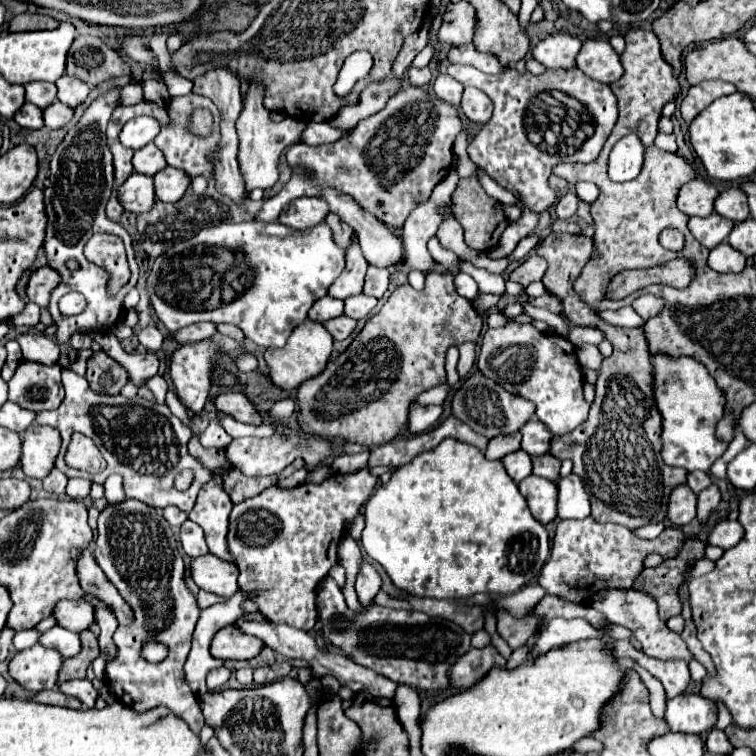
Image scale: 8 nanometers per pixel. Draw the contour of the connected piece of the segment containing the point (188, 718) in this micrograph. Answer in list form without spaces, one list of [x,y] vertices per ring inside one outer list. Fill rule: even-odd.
[[[126,499],[124,503],[108,505],[98,519],[94,557],[106,577],[134,609],[132,625],[118,626],[114,632],[118,655],[106,665],[106,681],[114,687],[116,699],[138,713],[164,705],[184,719],[194,733],[200,733],[204,727],[204,715],[182,669],[190,653],[190,641],[200,609],[196,597],[184,583],[184,561],[170,525],[156,509],[140,501]],[[148,641],[164,643],[168,647],[164,661],[148,663],[140,655]]]

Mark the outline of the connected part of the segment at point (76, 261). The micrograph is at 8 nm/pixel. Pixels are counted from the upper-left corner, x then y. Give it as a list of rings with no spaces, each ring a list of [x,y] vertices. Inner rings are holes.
[[[112,89],[98,99],[92,101],[92,105],[86,109],[84,117],[76,127],[68,131],[64,141],[58,145],[52,163],[50,163],[50,187],[44,189],[44,205],[46,205],[46,217],[48,217],[48,229],[46,229],[46,255],[48,255],[48,265],[56,269],[62,275],[62,283],[54,289],[50,297],[48,311],[58,325],[56,339],[58,343],[66,343],[72,333],[78,329],[88,329],[88,331],[104,331],[116,325],[116,321],[122,315],[122,299],[124,295],[136,285],[138,281],[138,265],[134,259],[134,249],[132,249],[132,239],[128,231],[108,219],[106,215],[106,203],[112,193],[112,183],[114,183],[114,169],[112,169],[112,153],[106,143],[106,125],[112,115],[112,111],[118,105],[118,89]],[[86,193],[86,199],[82,199]],[[92,233],[114,233],[124,241],[126,253],[128,253],[128,265],[130,265],[130,281],[128,289],[120,289],[116,295],[108,293],[108,281],[110,275],[106,273],[104,267],[90,263],[82,249],[86,241],[92,237]],[[70,291],[78,291],[86,297],[88,305],[80,315],[64,317],[58,309],[58,299]]]

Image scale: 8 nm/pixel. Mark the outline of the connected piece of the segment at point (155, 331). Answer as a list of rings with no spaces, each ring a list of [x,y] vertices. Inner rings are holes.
[[[146,327],[146,329],[142,329],[136,337],[138,337],[138,341],[140,341],[146,349],[150,349],[150,351],[160,351],[160,349],[162,349],[164,335],[160,333],[158,327]]]

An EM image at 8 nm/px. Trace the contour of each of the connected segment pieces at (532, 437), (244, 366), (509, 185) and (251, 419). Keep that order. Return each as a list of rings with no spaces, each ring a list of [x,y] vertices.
[[[532,417],[522,429],[522,449],[528,455],[542,455],[550,451],[550,441],[552,441],[552,433],[544,427],[542,421],[538,421],[536,417]]]
[[[240,353],[238,357],[236,357],[236,367],[238,367],[238,371],[242,371],[242,373],[250,373],[250,371],[256,371],[256,357],[252,355],[252,353]]]
[[[450,65],[448,75],[462,85],[478,87],[494,103],[490,123],[468,145],[470,159],[500,187],[514,191],[534,213],[550,209],[558,199],[548,187],[552,167],[558,163],[592,163],[618,119],[618,101],[610,85],[590,79],[578,67],[574,71],[548,69],[542,75],[520,75],[514,67],[508,67],[502,75],[486,75],[470,65]]]
[[[232,389],[224,391],[222,395],[218,395],[214,399],[214,407],[216,407],[218,413],[232,415],[236,421],[254,423],[254,425],[262,423],[260,413],[254,409],[254,405],[248,401],[248,397],[240,391],[232,391]]]

